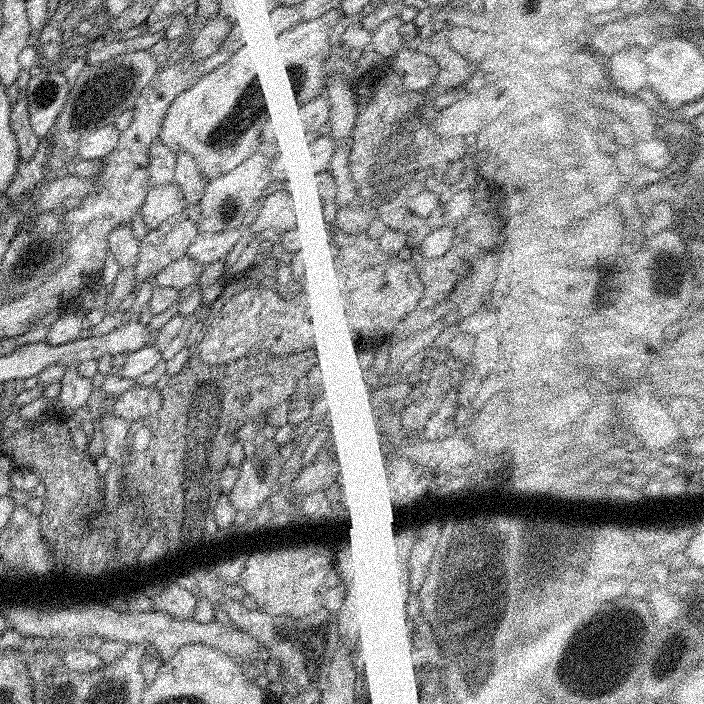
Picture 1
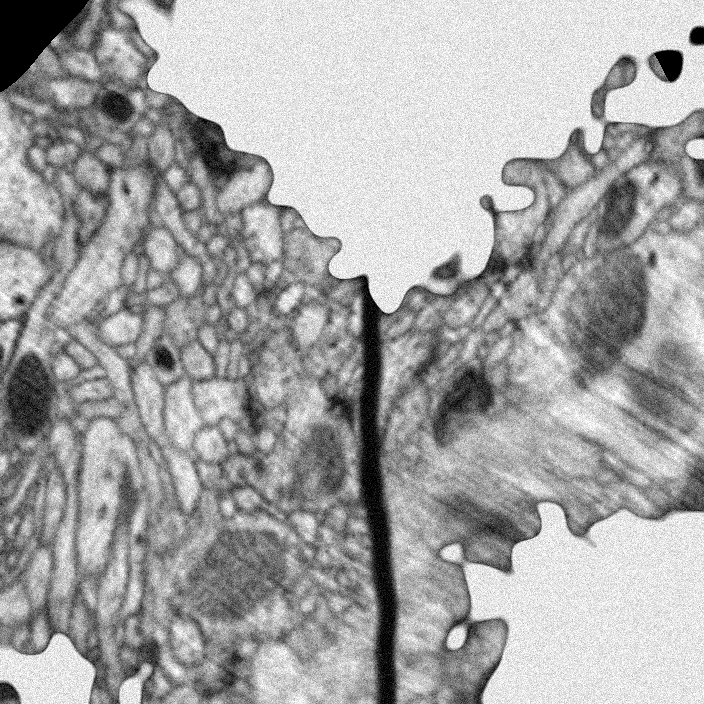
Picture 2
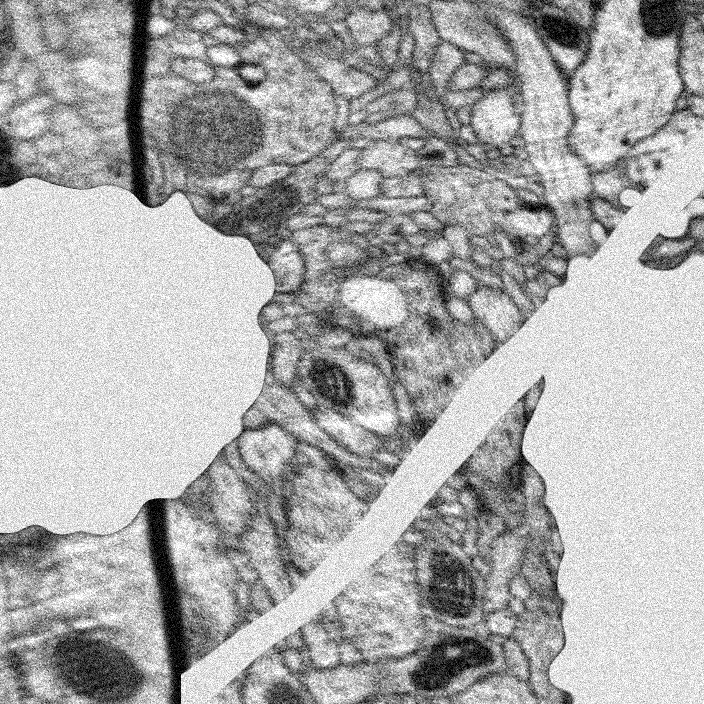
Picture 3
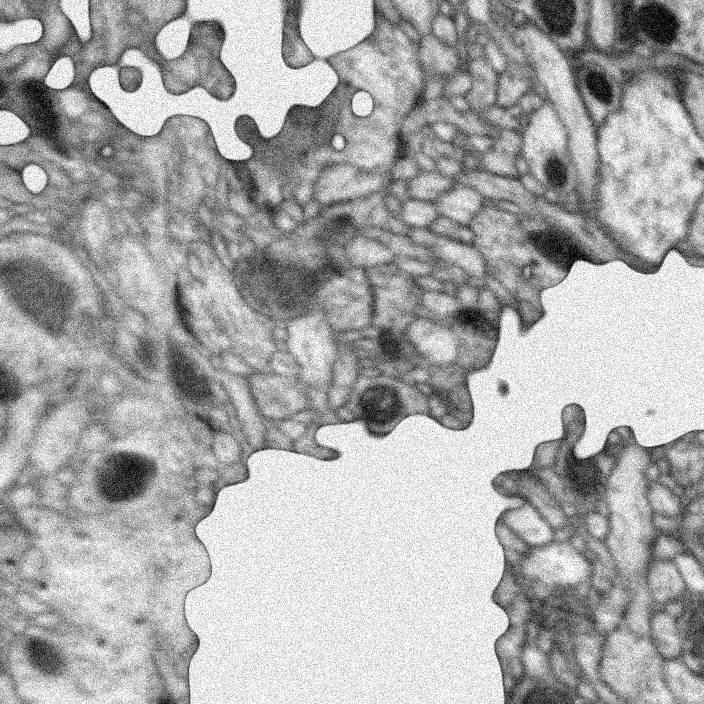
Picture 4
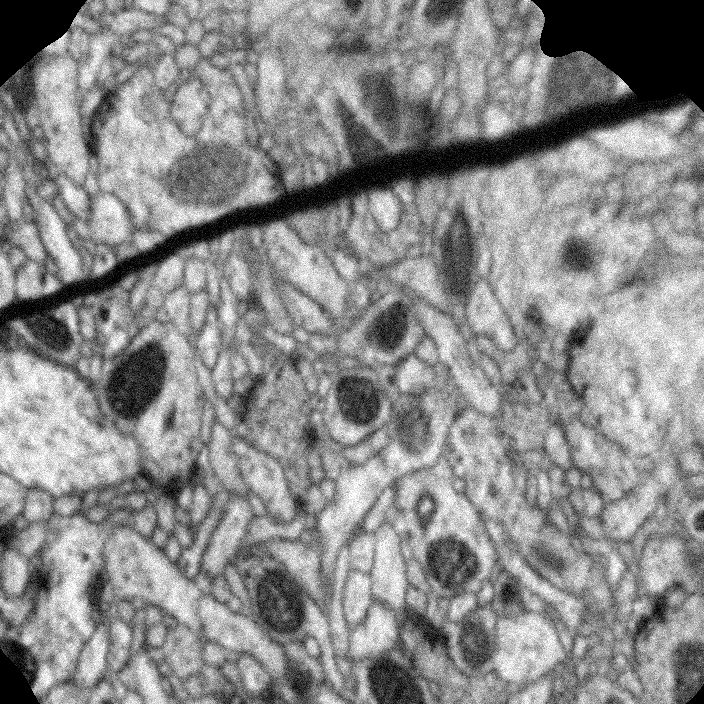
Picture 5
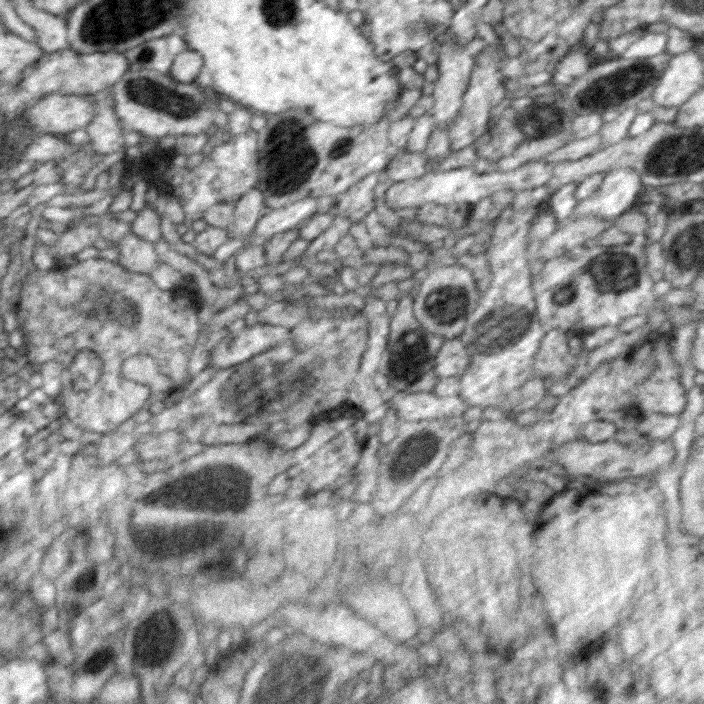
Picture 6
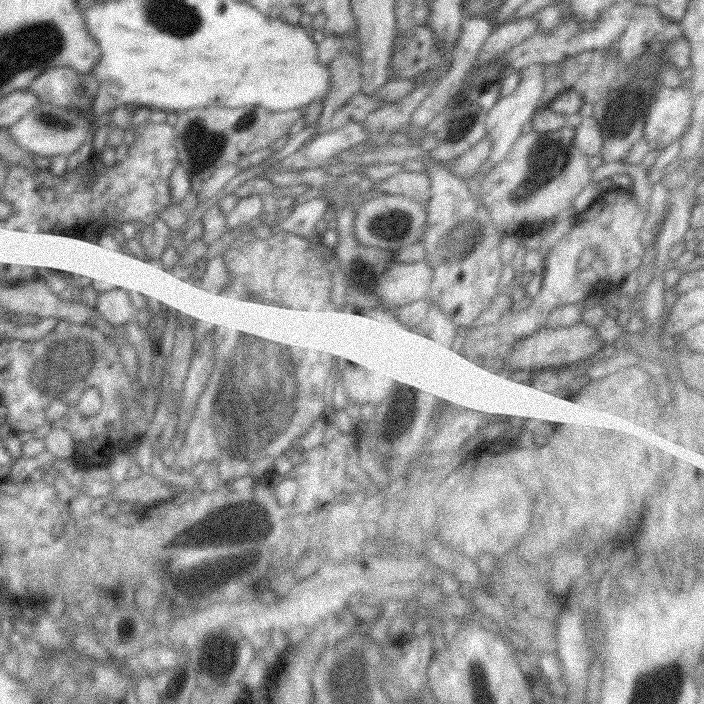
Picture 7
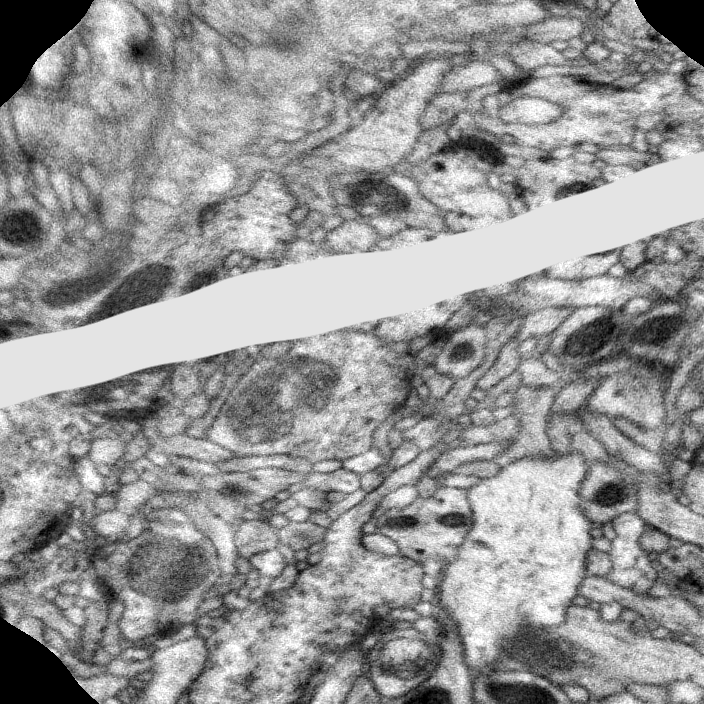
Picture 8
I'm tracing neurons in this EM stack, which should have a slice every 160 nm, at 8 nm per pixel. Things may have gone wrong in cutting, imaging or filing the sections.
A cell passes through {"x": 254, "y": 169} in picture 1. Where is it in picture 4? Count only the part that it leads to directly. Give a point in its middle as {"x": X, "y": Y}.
{"x": 461, "y": 204}

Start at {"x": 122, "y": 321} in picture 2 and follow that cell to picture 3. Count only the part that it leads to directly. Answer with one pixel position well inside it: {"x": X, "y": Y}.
{"x": 498, "y": 125}

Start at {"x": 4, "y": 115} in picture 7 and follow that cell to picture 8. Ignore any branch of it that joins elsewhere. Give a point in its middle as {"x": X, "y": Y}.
{"x": 364, "y": 701}

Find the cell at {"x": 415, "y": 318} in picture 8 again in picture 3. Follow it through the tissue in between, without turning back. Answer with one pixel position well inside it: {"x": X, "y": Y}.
{"x": 265, "y": 450}

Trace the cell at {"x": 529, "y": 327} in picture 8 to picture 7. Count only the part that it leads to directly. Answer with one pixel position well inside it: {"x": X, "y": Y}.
{"x": 465, "y": 166}

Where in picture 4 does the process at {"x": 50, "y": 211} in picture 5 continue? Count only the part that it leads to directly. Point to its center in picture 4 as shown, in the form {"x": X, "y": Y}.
{"x": 484, "y": 93}

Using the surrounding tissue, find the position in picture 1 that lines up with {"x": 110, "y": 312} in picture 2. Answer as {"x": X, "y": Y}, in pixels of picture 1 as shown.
{"x": 96, "y": 228}

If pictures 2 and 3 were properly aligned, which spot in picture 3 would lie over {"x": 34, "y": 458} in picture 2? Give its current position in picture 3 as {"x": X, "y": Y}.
{"x": 409, "y": 3}

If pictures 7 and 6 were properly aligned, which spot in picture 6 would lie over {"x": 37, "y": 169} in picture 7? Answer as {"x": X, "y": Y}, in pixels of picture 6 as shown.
{"x": 110, "y": 125}

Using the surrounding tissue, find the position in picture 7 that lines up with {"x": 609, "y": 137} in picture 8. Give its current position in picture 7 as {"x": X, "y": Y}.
{"x": 622, "y": 173}

